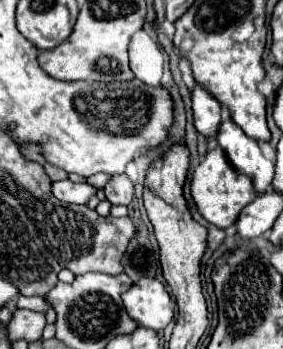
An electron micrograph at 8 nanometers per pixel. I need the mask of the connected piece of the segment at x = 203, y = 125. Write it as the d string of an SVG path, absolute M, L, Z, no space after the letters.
M200 84L192 88L192 110L194 110L194 126L200 134L212 136L220 126L220 102L204 90Z

